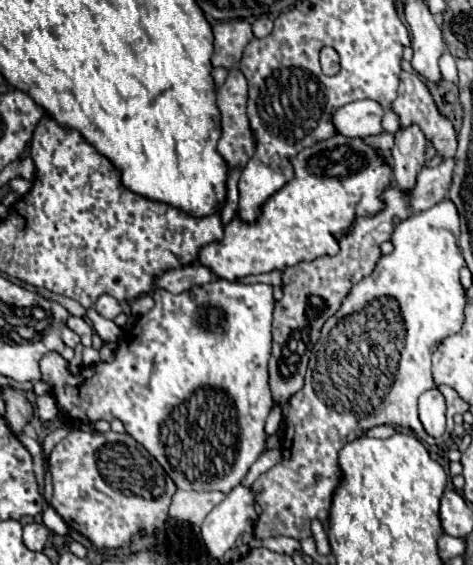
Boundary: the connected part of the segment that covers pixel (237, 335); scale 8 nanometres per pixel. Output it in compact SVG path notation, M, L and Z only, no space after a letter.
M215 279L179 295L155 289L153 299L153 309L135 321L129 331L133 335L121 341L113 361L83 367L73 375L69 363L59 353L51 351L41 357L41 379L51 385L51 393L59 405L59 419L67 415L77 423L119 419L125 431L159 461L179 489L217 489L229 493L241 483L265 449L263 427L273 405L267 385L275 305L273 287Z

